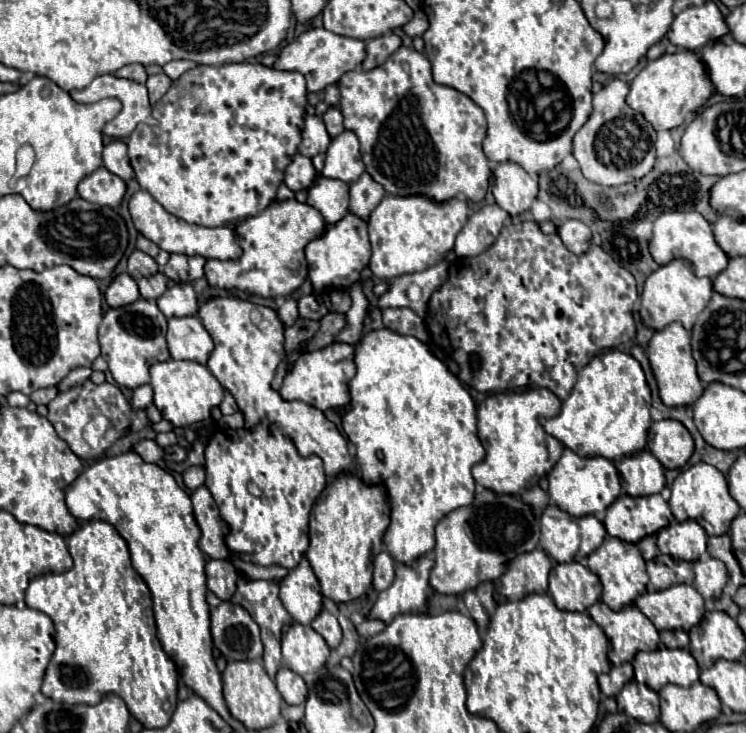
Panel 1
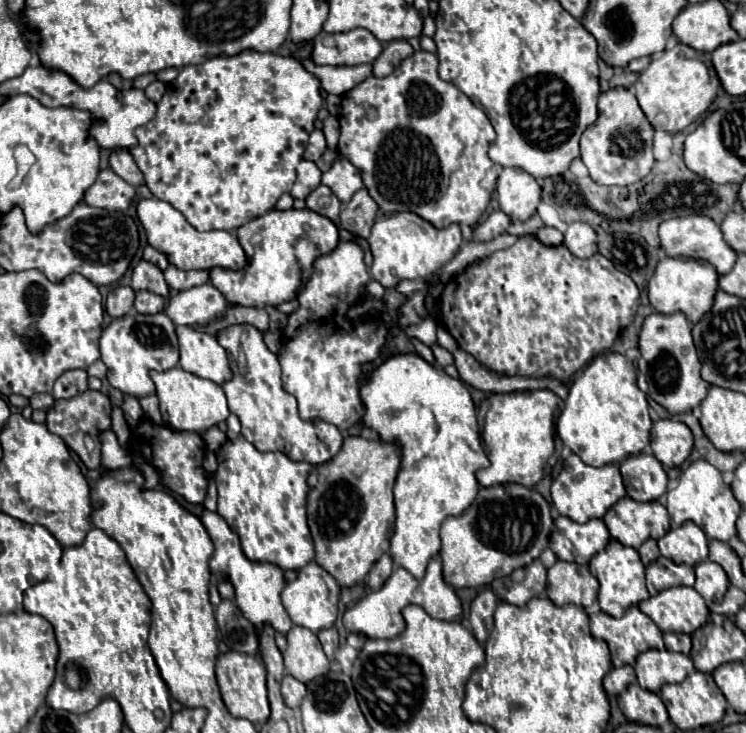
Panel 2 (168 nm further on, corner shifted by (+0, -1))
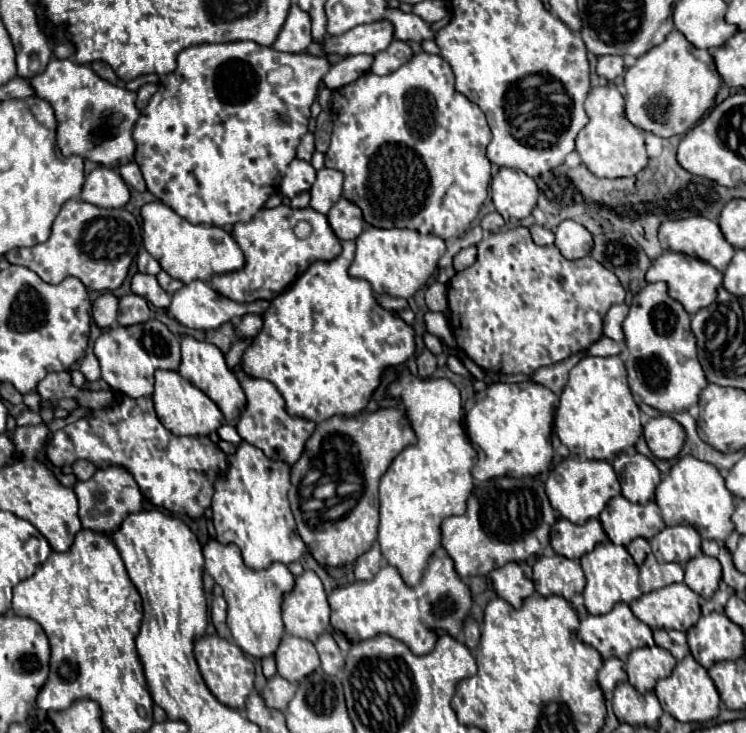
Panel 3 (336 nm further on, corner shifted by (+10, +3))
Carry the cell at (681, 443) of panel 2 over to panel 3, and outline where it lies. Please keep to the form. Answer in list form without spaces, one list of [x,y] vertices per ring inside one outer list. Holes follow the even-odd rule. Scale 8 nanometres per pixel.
[[[660,415],[656,419],[650,419],[644,425],[644,439],[646,439],[650,451],[654,453],[654,457],[674,459],[680,453],[686,435],[684,435],[684,427],[680,427],[680,423],[676,423],[668,415]]]

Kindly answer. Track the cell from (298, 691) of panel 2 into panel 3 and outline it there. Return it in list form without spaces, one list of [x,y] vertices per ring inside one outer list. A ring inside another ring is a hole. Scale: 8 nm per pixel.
[[[274,675],[272,679],[268,679],[268,683],[266,683],[266,687],[260,691],[260,695],[262,695],[266,707],[284,711],[286,705],[290,703],[294,691],[296,691],[296,685],[294,685],[294,683],[286,681],[286,679],[280,677],[280,675]]]

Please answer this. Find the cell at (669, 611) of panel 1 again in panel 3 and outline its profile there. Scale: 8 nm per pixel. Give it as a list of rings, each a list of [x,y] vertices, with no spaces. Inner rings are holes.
[[[674,583],[644,593],[630,609],[650,629],[688,631],[700,617],[700,597],[688,585]]]

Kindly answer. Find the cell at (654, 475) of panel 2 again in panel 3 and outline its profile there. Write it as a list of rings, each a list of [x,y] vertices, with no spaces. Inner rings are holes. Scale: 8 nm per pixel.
[[[620,453],[612,467],[622,485],[622,495],[632,503],[648,503],[654,499],[654,491],[660,483],[658,467],[640,453]]]

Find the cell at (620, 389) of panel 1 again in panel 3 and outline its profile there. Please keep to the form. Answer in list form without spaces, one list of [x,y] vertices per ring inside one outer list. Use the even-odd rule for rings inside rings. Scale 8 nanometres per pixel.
[[[618,355],[584,357],[572,367],[568,385],[560,395],[554,425],[560,441],[580,459],[606,461],[638,441],[642,435],[640,409],[632,397],[626,381],[626,367]]]

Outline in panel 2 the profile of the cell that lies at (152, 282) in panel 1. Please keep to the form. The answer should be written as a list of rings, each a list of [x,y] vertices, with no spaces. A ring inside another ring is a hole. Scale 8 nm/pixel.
[[[138,291],[136,293],[136,311],[138,313],[160,313],[164,311],[164,305],[166,305],[166,299],[162,295],[156,295],[156,293],[150,293],[150,291]]]

